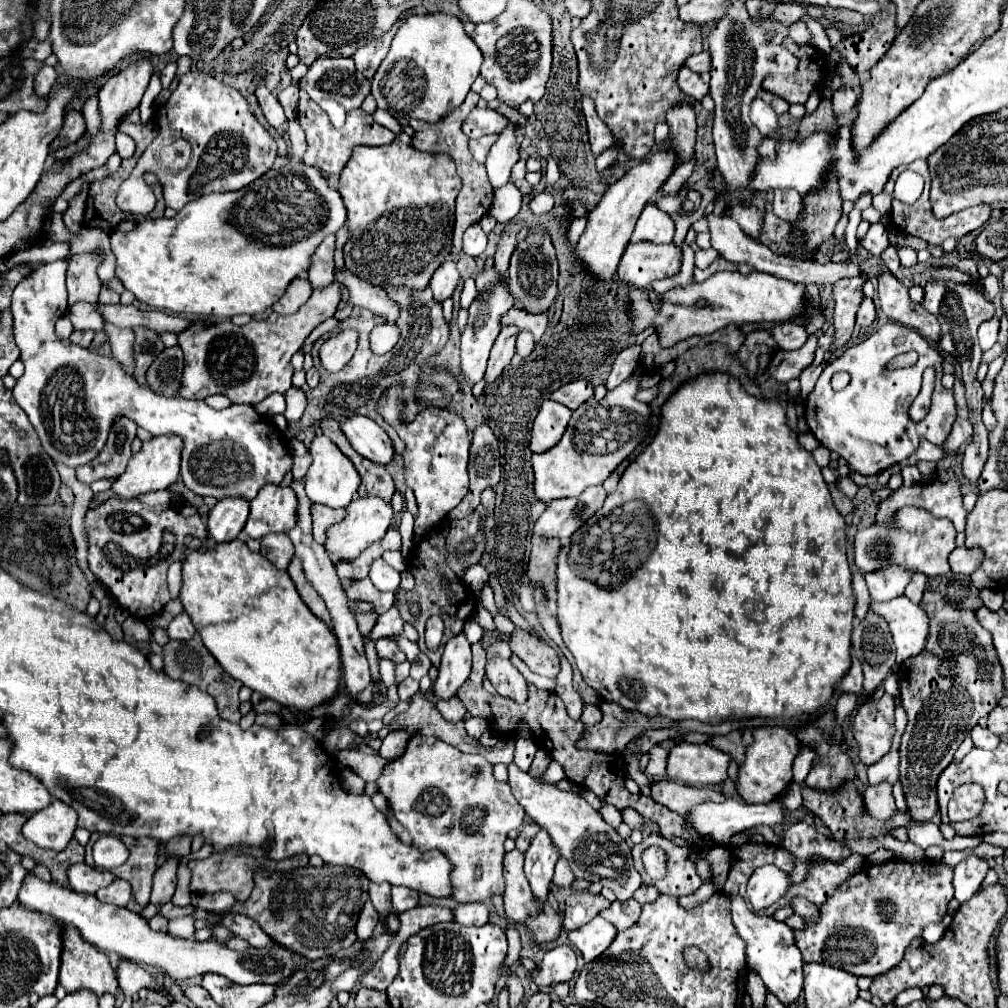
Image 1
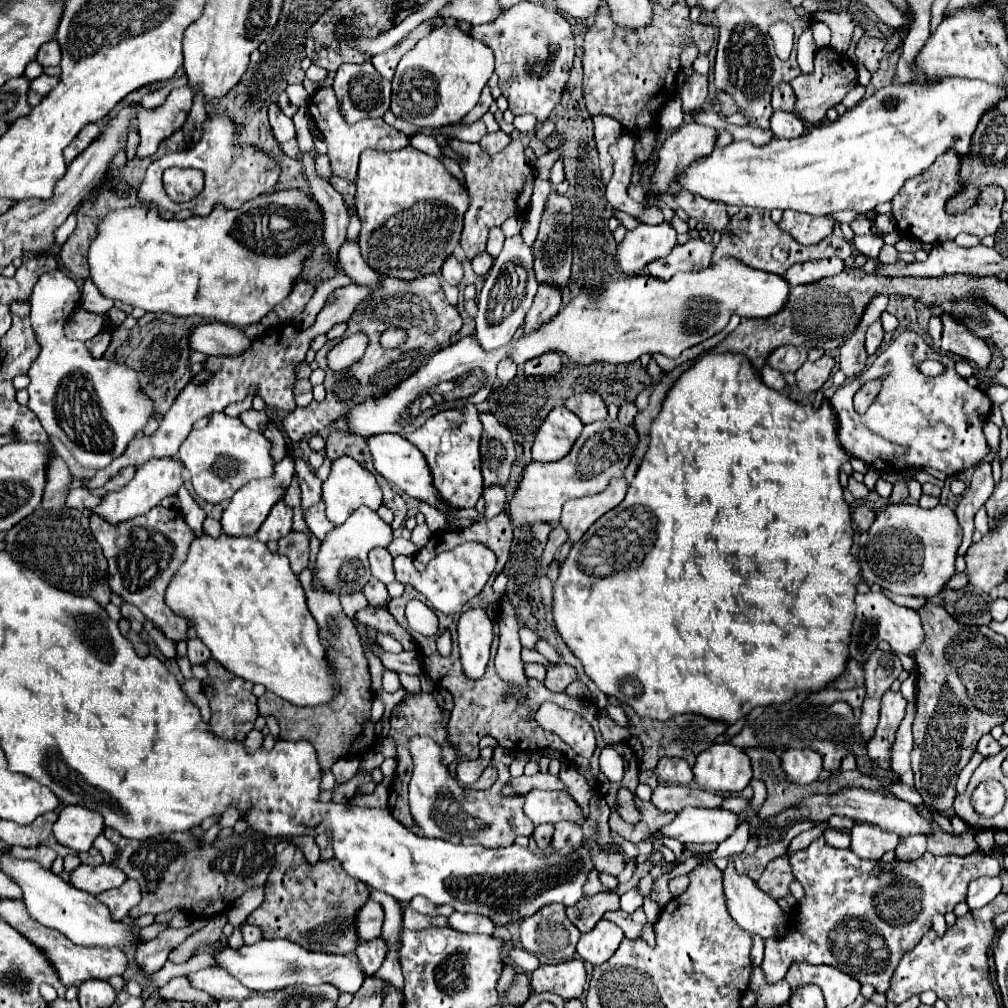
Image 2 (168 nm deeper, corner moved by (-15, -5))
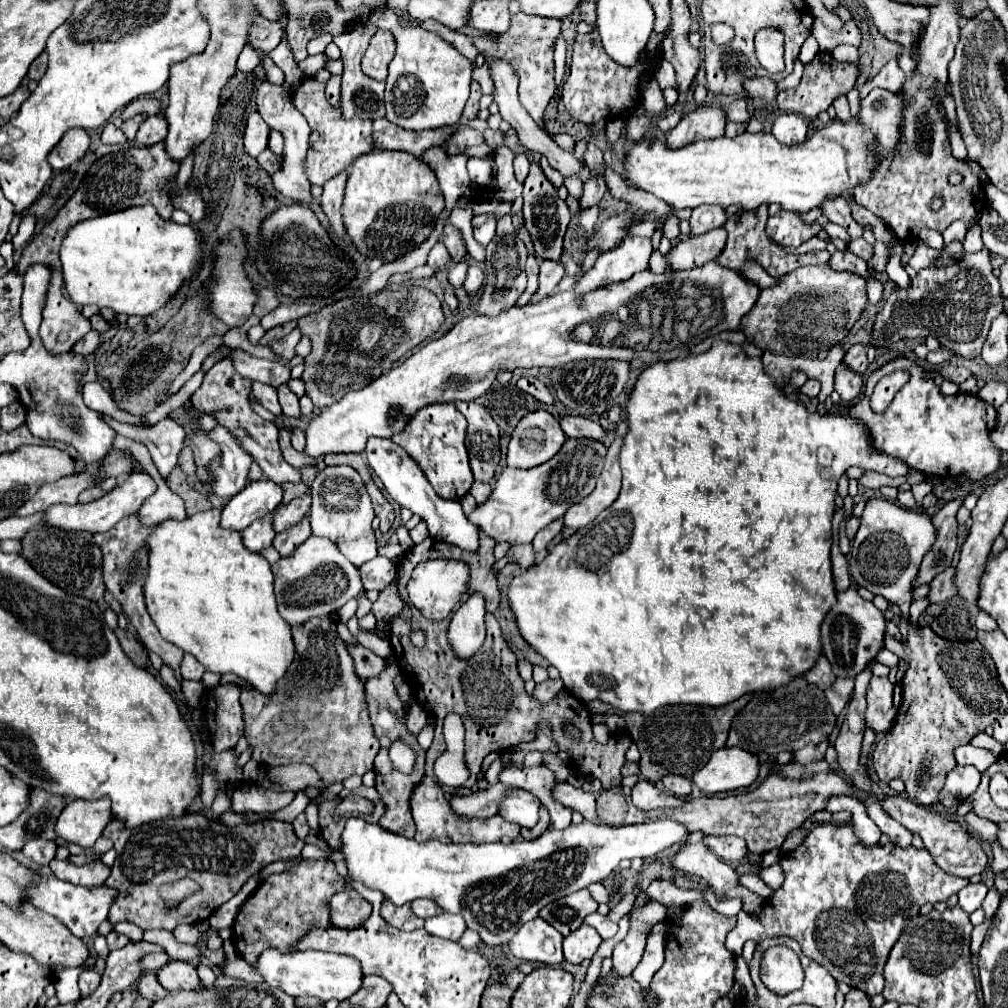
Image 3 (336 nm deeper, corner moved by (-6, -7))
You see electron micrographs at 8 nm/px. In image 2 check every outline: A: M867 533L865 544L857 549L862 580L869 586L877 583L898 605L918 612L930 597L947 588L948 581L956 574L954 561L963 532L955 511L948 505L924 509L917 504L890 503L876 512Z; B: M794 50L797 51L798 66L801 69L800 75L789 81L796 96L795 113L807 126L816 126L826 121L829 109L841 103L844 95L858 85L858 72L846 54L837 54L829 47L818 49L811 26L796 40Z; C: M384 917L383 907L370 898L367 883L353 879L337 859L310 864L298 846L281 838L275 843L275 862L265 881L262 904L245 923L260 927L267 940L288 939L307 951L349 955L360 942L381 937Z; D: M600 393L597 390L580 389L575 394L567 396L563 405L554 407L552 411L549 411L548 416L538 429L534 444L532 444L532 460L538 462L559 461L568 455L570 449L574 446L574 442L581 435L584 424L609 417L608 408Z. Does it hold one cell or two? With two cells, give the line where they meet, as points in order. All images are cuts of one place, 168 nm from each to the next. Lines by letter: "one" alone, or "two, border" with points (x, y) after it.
A: two, border (885, 591), (890, 590), (898, 594), (921, 595), (928, 598)
B: two, border (818, 49), (814, 54), (812, 69), (807, 73), (801, 73)
C: two, border (370, 898), (359, 909), (355, 920), (357, 935), (361, 941)
D: two, border (563, 405), (574, 414), (585, 423)

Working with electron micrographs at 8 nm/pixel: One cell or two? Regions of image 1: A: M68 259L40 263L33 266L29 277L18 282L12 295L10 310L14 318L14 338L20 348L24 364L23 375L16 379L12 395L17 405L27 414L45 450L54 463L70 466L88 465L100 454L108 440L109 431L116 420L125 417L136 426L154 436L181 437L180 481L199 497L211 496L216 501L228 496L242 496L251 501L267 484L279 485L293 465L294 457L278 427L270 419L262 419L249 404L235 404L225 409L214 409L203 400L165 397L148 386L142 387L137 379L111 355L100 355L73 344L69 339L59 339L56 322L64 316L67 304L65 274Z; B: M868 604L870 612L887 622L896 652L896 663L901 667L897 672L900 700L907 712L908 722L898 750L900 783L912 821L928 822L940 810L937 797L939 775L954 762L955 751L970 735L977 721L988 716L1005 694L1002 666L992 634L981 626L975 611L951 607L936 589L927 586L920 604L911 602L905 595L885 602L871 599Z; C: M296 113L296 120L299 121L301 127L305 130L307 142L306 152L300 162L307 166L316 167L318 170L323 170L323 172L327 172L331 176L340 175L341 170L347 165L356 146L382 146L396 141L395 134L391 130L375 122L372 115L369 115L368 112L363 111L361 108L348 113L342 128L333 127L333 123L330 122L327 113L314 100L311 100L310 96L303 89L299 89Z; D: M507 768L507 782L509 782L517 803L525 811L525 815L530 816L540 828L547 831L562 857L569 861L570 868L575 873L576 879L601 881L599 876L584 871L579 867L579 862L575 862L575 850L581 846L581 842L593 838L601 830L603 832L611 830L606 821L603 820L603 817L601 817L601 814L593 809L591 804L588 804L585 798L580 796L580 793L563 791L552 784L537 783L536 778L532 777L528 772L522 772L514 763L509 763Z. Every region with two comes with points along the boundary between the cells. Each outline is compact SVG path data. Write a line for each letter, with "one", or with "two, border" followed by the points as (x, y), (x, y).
A: one
B: two, border (920, 604), (928, 617), (925, 643), (918, 653), (899, 663)
C: one
D: one

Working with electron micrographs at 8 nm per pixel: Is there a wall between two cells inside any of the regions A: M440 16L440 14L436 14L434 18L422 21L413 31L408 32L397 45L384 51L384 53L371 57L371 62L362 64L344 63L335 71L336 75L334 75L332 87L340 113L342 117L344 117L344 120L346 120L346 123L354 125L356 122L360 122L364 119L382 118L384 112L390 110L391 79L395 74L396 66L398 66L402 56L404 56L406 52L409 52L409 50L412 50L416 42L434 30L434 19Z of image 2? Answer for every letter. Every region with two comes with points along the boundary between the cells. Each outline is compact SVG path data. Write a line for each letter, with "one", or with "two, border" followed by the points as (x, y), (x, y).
A: two, border (371, 62), (379, 74), (390, 80)

